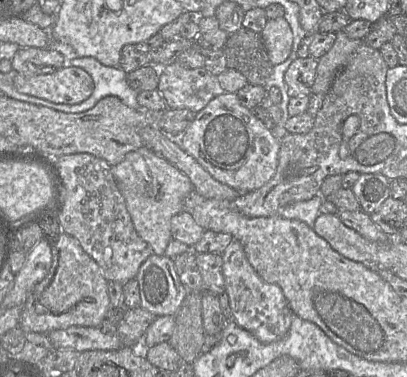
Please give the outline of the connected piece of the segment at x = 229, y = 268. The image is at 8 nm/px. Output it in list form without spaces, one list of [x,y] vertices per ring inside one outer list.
[[[234,239],[221,254],[225,292],[230,300],[232,319],[262,343],[271,343],[283,338],[291,327],[294,313],[281,287],[265,282],[258,275],[238,240]]]

